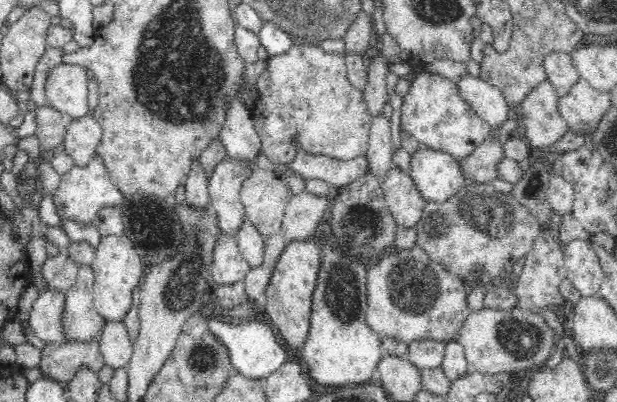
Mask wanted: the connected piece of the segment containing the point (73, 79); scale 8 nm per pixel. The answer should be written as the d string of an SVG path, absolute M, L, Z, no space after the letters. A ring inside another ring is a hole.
M61 62L49 68L44 95L46 102L67 119L77 119L88 111L88 79L79 64Z

